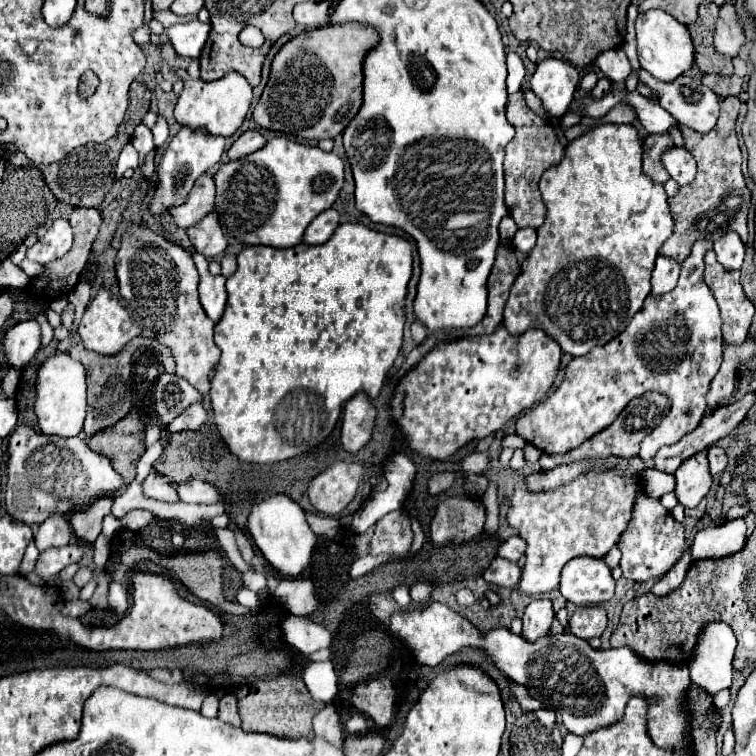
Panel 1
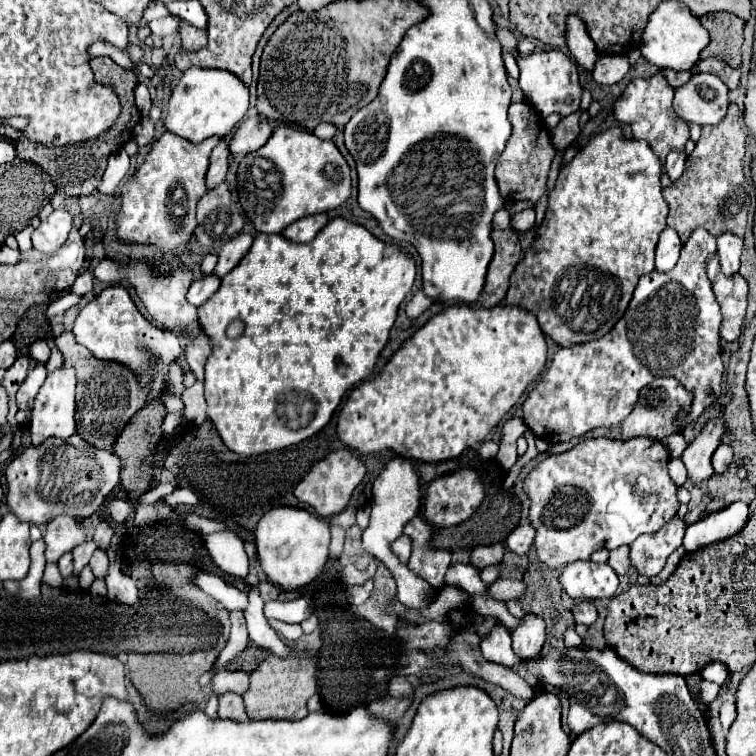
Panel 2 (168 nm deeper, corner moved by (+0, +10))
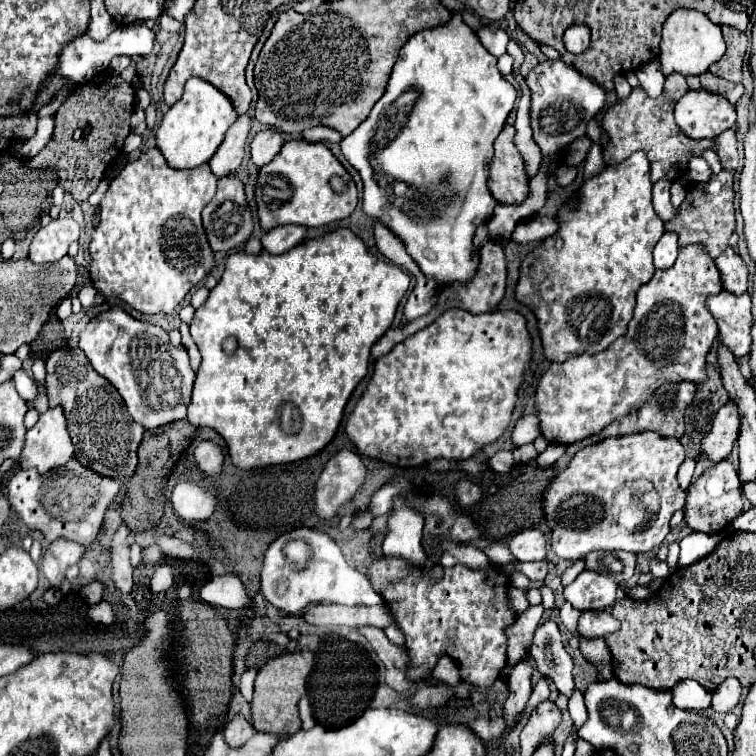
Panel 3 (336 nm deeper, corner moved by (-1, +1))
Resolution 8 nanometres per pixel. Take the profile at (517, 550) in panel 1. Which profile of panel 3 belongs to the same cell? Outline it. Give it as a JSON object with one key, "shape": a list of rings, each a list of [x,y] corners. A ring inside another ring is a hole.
{"shape":[[[522,530],[510,540],[510,552],[520,562],[538,562],[546,556],[546,538],[540,530]]]}

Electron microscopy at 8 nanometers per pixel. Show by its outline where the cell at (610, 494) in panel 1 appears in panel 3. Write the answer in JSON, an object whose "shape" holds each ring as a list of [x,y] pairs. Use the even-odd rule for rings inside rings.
{"shape":[[[640,432],[640,434],[630,434],[630,436],[618,436],[618,438],[606,438],[598,444],[592,444],[592,446],[586,446],[582,448],[572,460],[570,464],[548,484],[548,488],[544,490],[542,494],[542,508],[544,508],[544,520],[550,528],[550,546],[554,550],[554,554],[562,560],[570,560],[570,562],[576,562],[580,558],[586,558],[590,552],[596,552],[596,550],[628,550],[628,552],[650,552],[650,550],[656,550],[666,534],[670,532],[670,518],[676,510],[682,510],[684,508],[684,490],[680,490],[678,486],[678,480],[676,480],[676,472],[678,472],[678,466],[684,462],[684,448],[678,440],[674,438],[662,438],[660,434],[656,432]]]}

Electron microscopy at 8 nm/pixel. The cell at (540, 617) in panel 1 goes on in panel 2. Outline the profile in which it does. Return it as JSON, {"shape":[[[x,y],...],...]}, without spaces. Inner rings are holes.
{"shape":[[[533,613],[525,615],[521,627],[517,627],[513,633],[513,651],[519,655],[519,659],[535,659],[545,641],[545,621]]]}

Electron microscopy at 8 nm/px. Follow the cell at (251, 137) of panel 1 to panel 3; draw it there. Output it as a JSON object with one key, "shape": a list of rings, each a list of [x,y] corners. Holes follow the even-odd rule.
{"shape":[[[274,128],[268,130],[260,130],[252,142],[250,142],[250,154],[252,154],[252,162],[256,166],[264,166],[268,164],[282,148],[284,138],[280,132],[276,132]]]}

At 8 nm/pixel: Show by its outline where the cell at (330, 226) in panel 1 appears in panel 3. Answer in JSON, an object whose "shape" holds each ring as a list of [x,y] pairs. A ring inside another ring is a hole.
{"shape":[[[294,224],[278,226],[276,230],[262,236],[262,246],[270,254],[284,254],[286,250],[300,244],[304,240],[306,232],[308,232],[308,228],[304,228],[304,226],[294,226]]]}

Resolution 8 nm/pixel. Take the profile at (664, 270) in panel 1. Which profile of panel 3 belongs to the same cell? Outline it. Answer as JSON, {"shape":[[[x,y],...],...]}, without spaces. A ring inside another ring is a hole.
{"shape":[[[664,232],[664,236],[658,240],[658,244],[654,246],[654,266],[660,270],[668,270],[668,266],[672,266],[672,262],[676,262],[676,254],[678,254],[678,244],[676,244],[678,236],[672,232]]]}

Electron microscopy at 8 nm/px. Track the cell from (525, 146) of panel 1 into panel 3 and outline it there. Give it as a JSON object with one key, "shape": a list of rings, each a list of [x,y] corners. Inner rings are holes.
{"shape":[[[506,124],[494,142],[494,160],[490,164],[488,186],[500,204],[520,204],[528,198],[530,180],[520,150],[514,144],[516,126]]]}

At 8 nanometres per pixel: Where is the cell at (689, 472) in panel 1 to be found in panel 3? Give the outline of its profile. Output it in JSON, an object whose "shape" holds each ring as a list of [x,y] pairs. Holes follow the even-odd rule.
{"shape":[[[728,402],[716,412],[710,432],[702,438],[700,454],[714,464],[728,458],[728,454],[732,452],[734,440],[738,438],[738,426],[740,426],[738,410],[734,402]]]}

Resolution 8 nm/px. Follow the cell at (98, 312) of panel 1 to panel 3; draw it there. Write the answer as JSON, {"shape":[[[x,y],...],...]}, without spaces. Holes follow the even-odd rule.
{"shape":[[[110,308],[88,322],[86,330],[80,334],[78,346],[92,368],[116,386],[132,418],[146,430],[156,430],[158,426],[186,418],[194,372],[186,350],[170,346],[166,330],[140,322],[122,308]]]}

